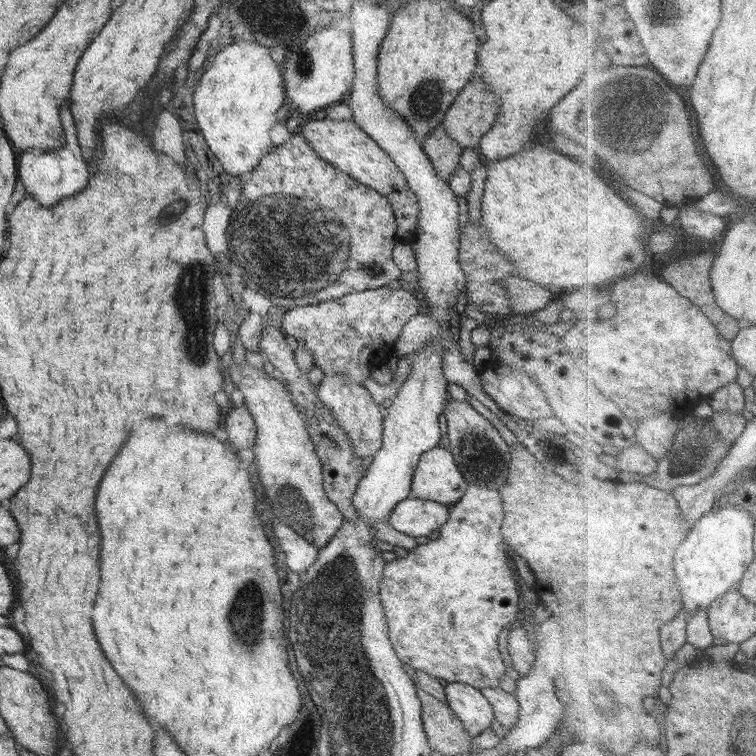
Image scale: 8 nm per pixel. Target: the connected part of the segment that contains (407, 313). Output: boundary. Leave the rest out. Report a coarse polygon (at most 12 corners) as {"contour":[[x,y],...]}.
{"contour":[[417,291],[290,308],[281,330],[324,376],[364,384],[397,354]]}

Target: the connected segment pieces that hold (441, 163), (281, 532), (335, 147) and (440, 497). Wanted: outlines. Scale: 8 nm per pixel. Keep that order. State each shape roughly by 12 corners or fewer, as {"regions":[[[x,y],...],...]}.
{"regions":[[[442,124],[422,146],[436,173],[448,182],[461,166],[463,148]],[[274,522],[290,571],[304,574],[320,549],[289,526]],[[353,120],[302,122],[320,157],[392,203],[396,236],[420,212],[404,174]],[[453,454],[420,456],[408,497],[451,506],[468,485]]]}

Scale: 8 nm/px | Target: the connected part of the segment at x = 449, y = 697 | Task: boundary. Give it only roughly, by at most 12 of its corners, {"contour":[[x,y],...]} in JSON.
{"contour":[[446,684],[446,705],[470,736],[491,728],[494,709],[480,689]]}

